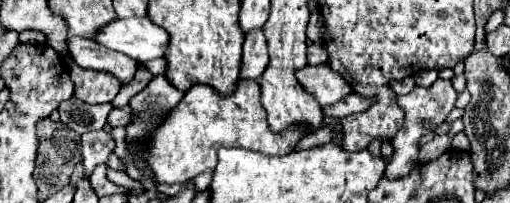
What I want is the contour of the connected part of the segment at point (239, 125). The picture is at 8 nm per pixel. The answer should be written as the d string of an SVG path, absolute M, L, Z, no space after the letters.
M239 80L237 90L227 96L221 96L205 84L191 86L179 106L175 106L165 124L151 138L147 160L155 180L159 184L185 184L205 170L215 170L217 150L223 146L259 150L267 156L293 152L297 142L307 136L309 130L303 124L293 124L285 132L273 132L267 124L259 96L261 90L255 80Z

